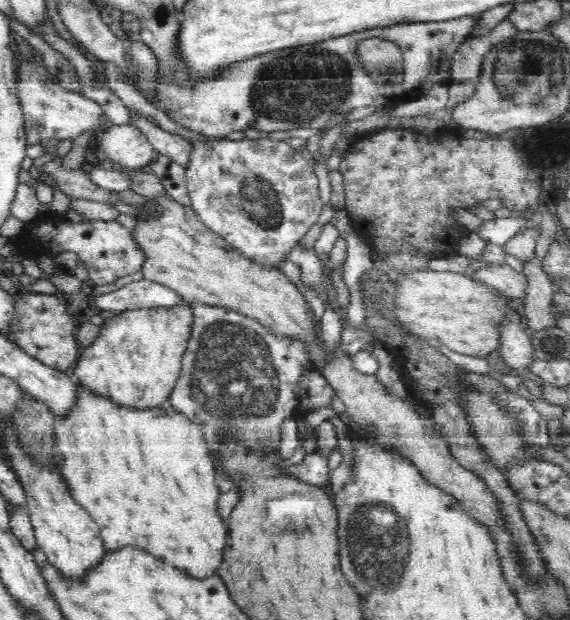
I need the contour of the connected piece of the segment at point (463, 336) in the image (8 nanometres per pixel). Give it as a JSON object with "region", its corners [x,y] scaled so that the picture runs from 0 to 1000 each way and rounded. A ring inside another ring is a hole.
{"region":[[[740,432],[704,448],[693,510],[705,526],[742,545],[760,545],[805,571],[847,577],[879,561],[875,526],[900,505],[888,485],[875,469],[860,468],[851,456],[833,455],[812,440]]]}

